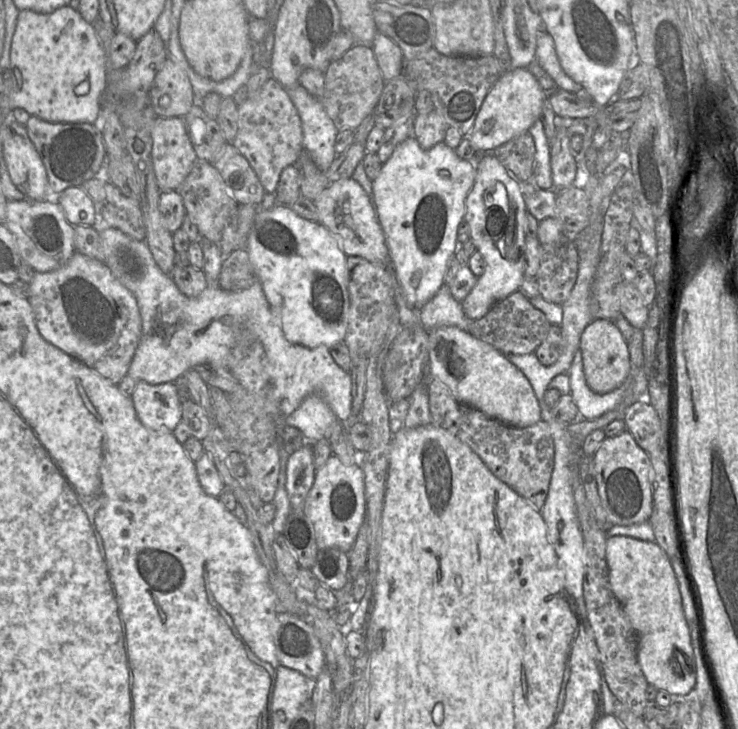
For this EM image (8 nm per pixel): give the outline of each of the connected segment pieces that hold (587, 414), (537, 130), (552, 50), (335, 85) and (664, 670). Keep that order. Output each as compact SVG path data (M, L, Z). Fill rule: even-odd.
M580 349L574 355L569 378L570 394L578 408L580 418L586 420L598 418L615 409L624 399L632 379L630 369L630 374L617 389L606 394L593 392L586 383Z
M541 119L534 122L529 129L529 133L534 140L536 149L533 183L536 188L552 190L551 146L547 139Z
M541 31L537 37L535 59L559 89L574 94L582 89L582 86L570 78L561 67L553 38L546 31Z
M355 45L341 57L333 60L324 71L325 92L322 107L338 132L356 130L379 101L384 80L371 46Z
M625 535L607 536L606 560L612 591L632 625L638 643L637 659L649 685L673 696L688 695L696 684L696 661L671 558L655 541Z

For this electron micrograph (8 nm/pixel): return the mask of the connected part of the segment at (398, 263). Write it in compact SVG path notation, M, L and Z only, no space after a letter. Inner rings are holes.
M410 136L396 147L392 156L388 159L386 163L382 165L382 169L378 177L372 182L372 202L375 207L378 221L386 238L386 244L388 247L390 258L390 268L399 284L407 305L417 311L419 311L430 299L432 299L435 294L440 290L440 288L444 285L443 280L447 264L451 256L454 254L454 249L457 242L457 230L459 225L464 221L465 218L466 197L474 185L476 175L477 170L475 163L471 163L458 157L455 150L448 147L444 142L438 143L434 147L425 150L419 145L418 141L413 136Z

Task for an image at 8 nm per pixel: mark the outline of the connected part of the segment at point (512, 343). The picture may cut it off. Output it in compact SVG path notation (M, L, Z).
M518 291L497 302L485 316L473 321L467 332L505 356L525 355L535 353L549 334L551 326L546 316L531 304L530 299Z

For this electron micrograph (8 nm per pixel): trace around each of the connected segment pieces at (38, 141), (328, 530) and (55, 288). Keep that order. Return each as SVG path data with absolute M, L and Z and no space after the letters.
M31 116L25 124L28 135L45 166L48 183L54 192L81 186L86 181L102 174L107 152L98 124L57 123Z
M331 455L315 472L314 483L306 497L304 513L311 522L318 549L337 548L350 553L366 515L364 473L358 465L345 465Z
M78 251L60 268L36 272L26 298L40 335L67 356L118 385L128 374L142 334L135 296L102 261Z

